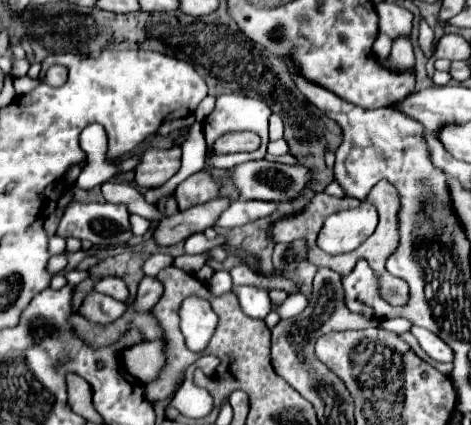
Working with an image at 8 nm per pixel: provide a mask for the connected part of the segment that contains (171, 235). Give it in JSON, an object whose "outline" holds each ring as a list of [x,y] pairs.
{"outline":[[[214,198],[206,204],[182,210],[176,216],[162,218],[154,230],[154,242],[158,246],[172,246],[176,242],[186,240],[194,232],[204,232],[218,220],[218,216],[228,208],[228,204],[228,198]]]}

